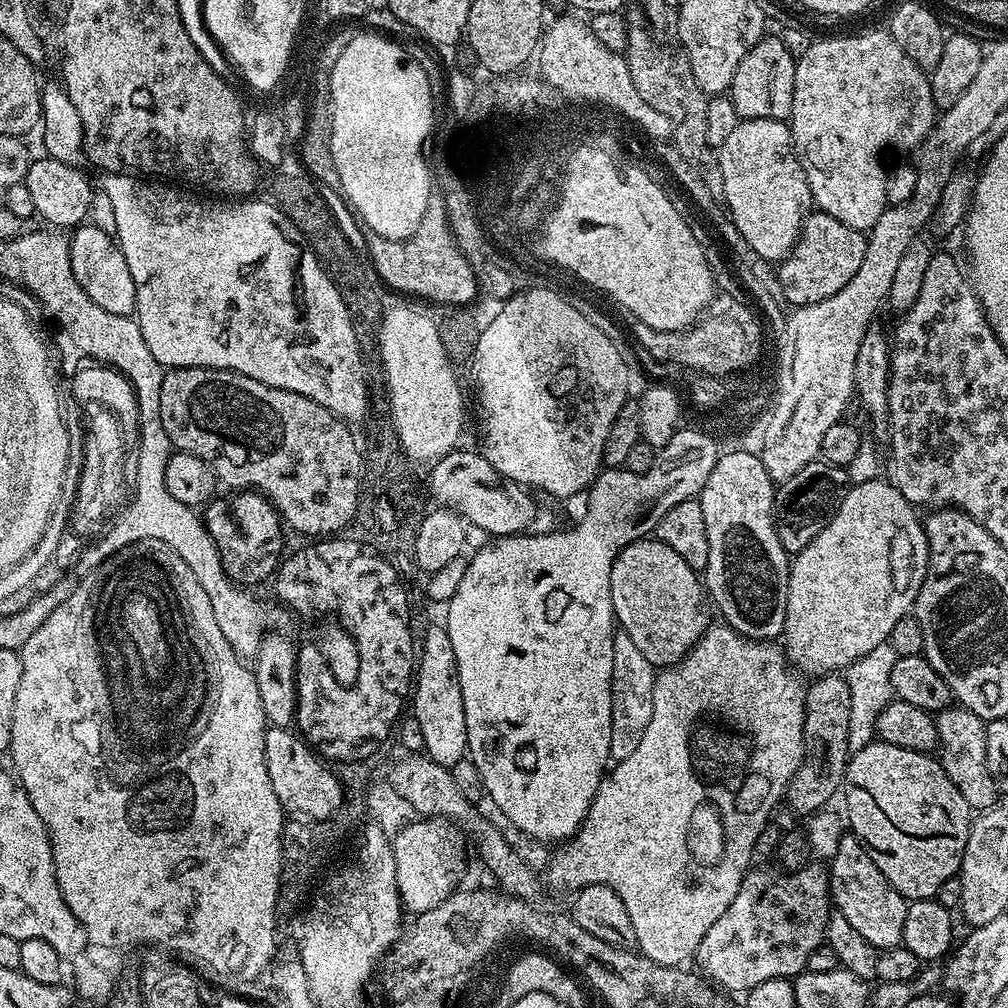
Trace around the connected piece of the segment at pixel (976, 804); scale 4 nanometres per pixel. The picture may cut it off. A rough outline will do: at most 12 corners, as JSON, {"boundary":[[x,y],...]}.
{"boundary":[[935,713],[938,759],[973,810],[997,803],[986,721]]}

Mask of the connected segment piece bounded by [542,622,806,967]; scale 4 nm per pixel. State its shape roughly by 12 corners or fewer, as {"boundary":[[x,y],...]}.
{"boundary":[[713,623],[654,682],[547,887],[610,886],[677,967],[802,762],[779,643]]}

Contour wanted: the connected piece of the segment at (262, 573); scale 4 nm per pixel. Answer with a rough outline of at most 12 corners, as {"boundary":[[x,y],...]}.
{"boundary":[[240,490],[204,513],[227,576],[252,586],[282,558],[281,517]]}

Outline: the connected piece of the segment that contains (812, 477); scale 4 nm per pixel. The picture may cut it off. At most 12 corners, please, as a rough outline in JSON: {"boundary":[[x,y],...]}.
{"boundary":[[818,458],[775,489],[772,519],[790,554],[832,521],[847,467]]}

